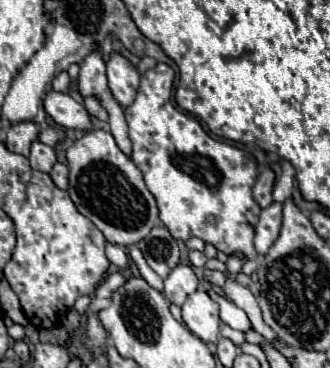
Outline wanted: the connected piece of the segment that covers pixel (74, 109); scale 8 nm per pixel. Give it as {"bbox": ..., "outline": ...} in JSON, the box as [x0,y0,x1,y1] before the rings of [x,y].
{"bbox":[45,90,93,130],"outline":[[[55,90],[47,92],[45,110],[63,128],[93,130],[93,122],[91,122],[91,116],[87,114],[87,108],[75,102],[69,94],[61,94]]]}

